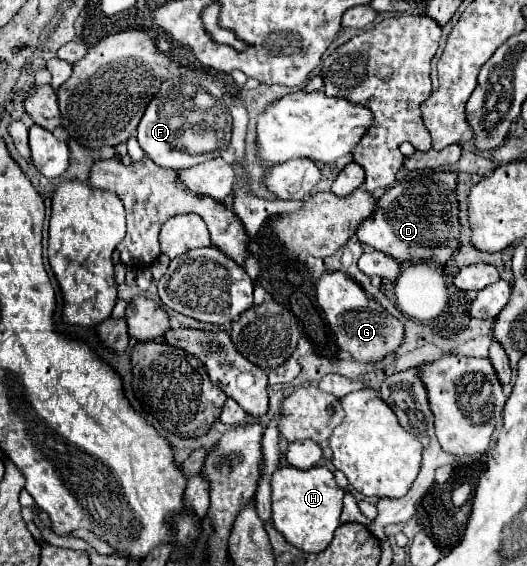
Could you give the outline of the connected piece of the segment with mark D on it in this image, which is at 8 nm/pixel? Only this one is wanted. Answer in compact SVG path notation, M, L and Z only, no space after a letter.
M436 172L388 188L376 202L372 216L356 228L356 236L362 244L368 244L392 258L404 260L422 260L434 258L448 262L458 248L460 224L458 224L458 202L456 202L456 174L454 172Z

